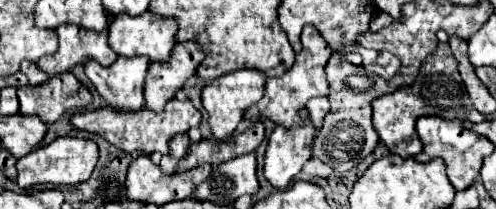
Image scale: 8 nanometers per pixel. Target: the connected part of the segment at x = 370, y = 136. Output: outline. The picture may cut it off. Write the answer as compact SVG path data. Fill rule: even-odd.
M341 52L333 54L325 70L327 70L327 82L331 86L329 88L331 110L325 116L325 122L315 136L313 156L329 164L337 172L347 172L353 166L357 166L365 156L369 156L379 144L379 134L375 132L373 122L371 122L371 102L405 84L411 84L415 76L405 76L405 72L399 72L391 80L383 80L375 74L367 74L365 68L347 62L345 54Z

